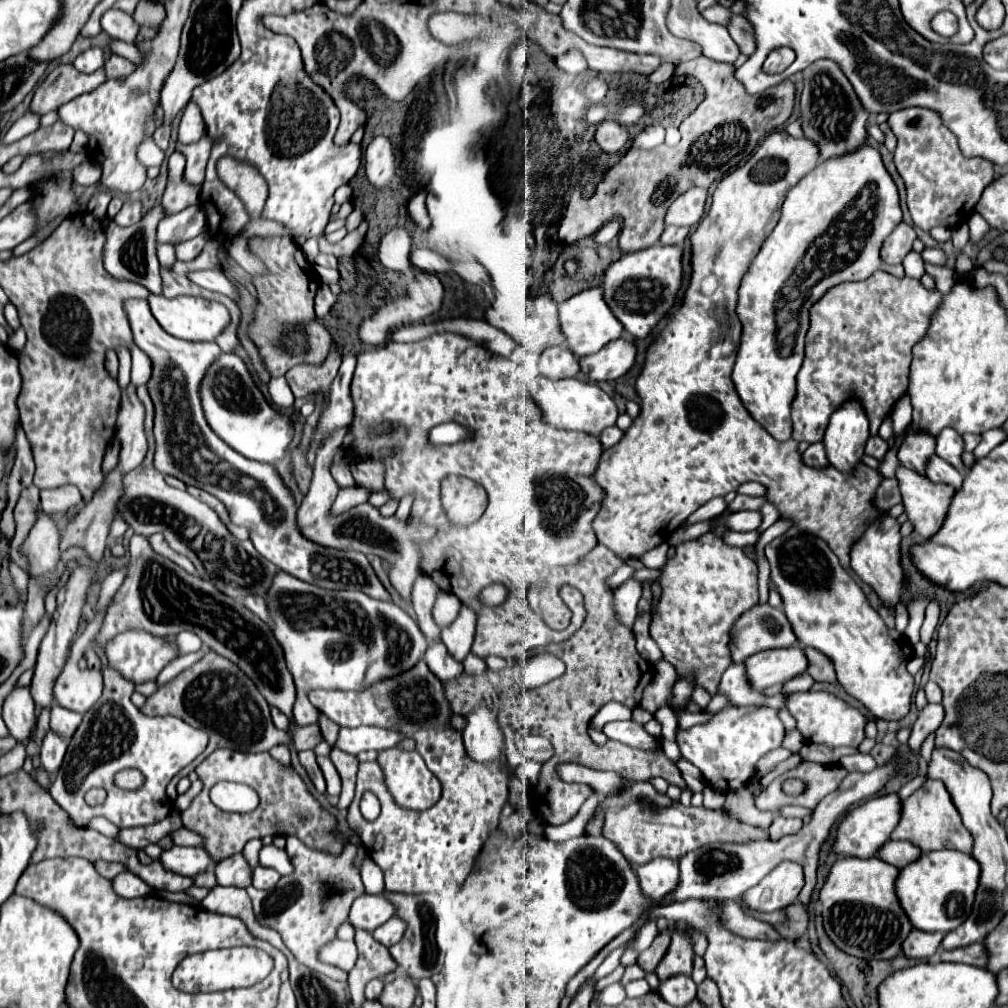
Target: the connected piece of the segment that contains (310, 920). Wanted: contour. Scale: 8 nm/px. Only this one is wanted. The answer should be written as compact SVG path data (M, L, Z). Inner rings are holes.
M287 837L285 851L289 853L289 859L295 865L293 877L281 877L281 881L277 883L277 889L271 889L271 891L259 891L253 887L247 887L255 917L263 927L275 929L283 937L283 943L291 949L291 953L299 963L307 965L313 971L325 973L331 979L347 983L347 973L333 965L321 963L317 959L317 951L323 943L335 937L337 925L345 921L353 899L357 899L361 891L365 891L359 871L353 867L357 847L349 843L341 851L341 855L329 855L325 851L307 847L297 837ZM335 893L343 893L343 897L333 897Z

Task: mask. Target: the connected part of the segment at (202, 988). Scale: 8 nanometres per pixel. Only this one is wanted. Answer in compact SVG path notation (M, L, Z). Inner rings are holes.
M233 947L219 951L203 951L185 957L173 973L173 985L187 993L209 993L209 991L225 991L235 987L251 987L263 981L273 969L273 959L253 947Z

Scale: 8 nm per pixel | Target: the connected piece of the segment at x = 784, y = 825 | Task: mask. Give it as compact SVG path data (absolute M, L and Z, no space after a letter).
M775 817L771 827L769 827L769 839L771 841L777 841L785 835L791 835L791 833L797 833L801 829L801 819L789 819L789 817Z

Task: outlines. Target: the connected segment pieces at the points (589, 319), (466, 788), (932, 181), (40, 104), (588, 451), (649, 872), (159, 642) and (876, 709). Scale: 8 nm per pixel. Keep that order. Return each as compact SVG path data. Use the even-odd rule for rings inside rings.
M601 287L585 289L585 291L573 295L571 299L559 303L559 317L561 317L561 329L563 329L565 337L567 337L567 347L573 353L577 353L579 357L597 353L603 345L607 345L613 339L619 339L621 333L623 333L623 325L613 315L609 305L605 303Z
M423 659L409 671L373 683L363 691L309 691L309 701L339 727L373 725L403 733L415 741L415 749L423 753L429 771L441 781L443 795L427 811L403 809L389 799L383 769L377 761L359 763L355 799L349 805L347 823L361 837L369 857L385 873L385 889L393 893L457 893L473 869L483 843L497 829L501 809L509 801L509 771L499 761L473 761L465 747L461 731L451 727L453 709L445 697L443 683L433 675ZM363 791L373 791L381 801L381 815L371 823L359 813Z
M909 107L909 109L901 109L889 115L889 125L897 137L897 149L895 149L895 167L899 171L899 175L905 181L907 187L907 207L909 213L913 217L913 223L923 229L923 231L931 231L933 227L957 227L961 223L965 223L973 211L975 205L983 193L983 189L987 185L993 183L993 163L985 161L981 157L971 159L965 157L959 149L959 141L957 137L943 125L941 117L937 111L931 109L923 109L923 107Z
M59 65L53 69L47 79L35 89L35 97L31 101L31 111L45 115L49 111L57 111L67 101L89 93L107 81L105 69L97 69L95 73L81 73L73 65Z
M435 333L435 335L431 335L431 337L423 339L423 341L417 341L417 343L389 343L389 345L383 345L383 347L367 347L367 349L363 349L363 351L357 355L357 369L355 369L353 383L351 383L351 397L353 397L353 403L355 403L355 419L353 419L353 423L351 423L351 431L353 431L353 435L355 435L353 447L359 447L359 449L379 449L379 447L399 445L399 447L403 449L401 455L397 455L397 457L393 457L393 459L385 459L385 465L387 465L387 469L389 469L387 479L385 479L385 489L389 489L395 499L401 499L405 493L415 493L415 501L413 501L411 513L417 515L417 517L421 517L425 523L437 525L437 527L441 529L441 531L439 531L439 537L433 539L433 543L425 549L423 569L429 573L429 577L437 583L438 587L449 591L449 593L453 593L455 597L459 597L461 603L473 605L473 609L477 609L477 631L475 631L475 641L473 641L473 653L479 655L479 657L497 655L497 657L513 657L513 659L517 659L517 657L521 657L521 649L527 649L527 651L529 651L529 649L535 649L535 647L541 647L541 645L547 645L547 643L559 643L559 641L569 639L569 637L581 627L581 623L583 623L583 619L585 619L585 607L583 607L583 597L581 597L581 593L571 593L571 591L565 591L565 593L563 593L563 601L565 601L565 605L571 609L573 617L571 617L569 627L567 627L565 631L559 631L559 633L557 633L557 631L553 631L551 627L547 627L547 625L541 621L539 613L535 613L535 611L529 607L529 603L527 603L527 591L529 591L529 587L533 585L533 581L539 581L539 575L541 575L541 571L543 571L545 567L557 567L557 565L571 565L571 563L577 563L589 549L593 549L593 547L597 545L597 539L595 539L595 533L593 533L593 527L591 527L591 521L593 521L593 517L597 515L599 501L601 501L601 491L599 491L599 489L593 485L593 481L591 481L591 475L593 475L593 471L595 471L595 467L597 467L597 463L599 463L599 455L603 453L603 447L601 447L601 443L597 441L597 437L589 437L589 435L585 435L585 433L565 433L565 431L551 429L551 441L547 441L547 447L545 447L545 445L537 445L535 449L533 449L533 447L529 449L529 445L525 445L525 439L515 439L515 443L511 443L511 447L515 447L515 449L511 449L511 453L507 455L507 469L501 469L501 447L499 447L499 453L497 453L497 455L499 455L497 461L499 461L499 463L495 465L493 447L491 447L491 443L489 443L489 447L487 447L487 443L485 443L485 431L487 431L487 429L491 431L491 439L501 437L501 419L507 419L507 405L531 405L531 395L527 393L527 385L521 383L521 369L519 369L515 363L511 363L511 361L505 359L505 357L491 355L483 345L479 345L479 343L475 343L475 341L471 341L471 339L463 337L463 335L457 335L457 333ZM383 421L391 421L391 423L393 423L393 431L391 431L389 435L371 435L371 427L373 427L373 425L379 425L379 423L383 423ZM445 421L463 423L463 425L471 431L471 435L469 435L467 439L459 441L459 453L441 453L441 447L431 447L431 445L427 445L427 433L429 433L435 425L445 423ZM557 433L559 433L559 439L561 439L561 433L563 433L563 451L559 451L561 457L557 457L557 451L555 451L555 449L557 449L557 447L555 447L555 435L557 435ZM447 475L463 475L463 477L475 479L477 483L481 483L481 485L485 487L485 491L487 491L487 495L489 495L489 503L487 503L487 509L485 509L485 513L481 515L479 521L475 521L475 523L471 523L471 525L467 525L467 527L457 527L455 523L449 521L447 513L443 511L441 499L439 499L439 485L441 485L443 477L447 477ZM489 583L503 583L503 585L509 589L509 597L507 597L507 601L505 601L503 605L489 607L489 605L481 603L479 593L481 593L481 589L483 589L485 585L489 585Z
M657 857L655 861L637 867L637 875L641 891L649 899L659 901L679 885L679 859Z
M127 629L115 635L111 641L107 641L105 653L107 653L109 665L115 671L119 671L127 681L133 681L135 685L139 685L145 681L153 681L167 663L177 659L179 647L175 643L175 637L157 637L145 629Z
M791 527L765 547L765 555L771 563L771 583L783 599L783 611L801 647L815 647L831 657L837 681L877 719L903 719L911 709L915 687L905 669L913 655L909 639L897 629L885 627L861 587L841 569L837 555L819 537Z

